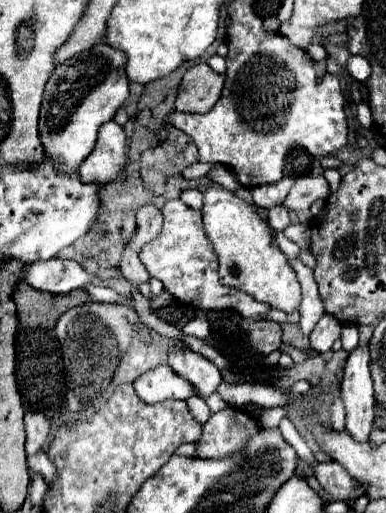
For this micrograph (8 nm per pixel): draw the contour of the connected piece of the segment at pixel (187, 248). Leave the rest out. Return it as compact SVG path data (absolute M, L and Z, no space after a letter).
M174 199L164 205L162 215L164 215L164 227L160 235L154 241L146 243L140 251L140 261L148 269L150 277L160 279L164 283L164 289L190 309L208 309L208 311L232 309L242 317L262 319L264 313L270 309L266 303L258 303L250 295L220 283L218 257L214 255L212 243L204 233L202 211L196 211L184 205L180 199Z

